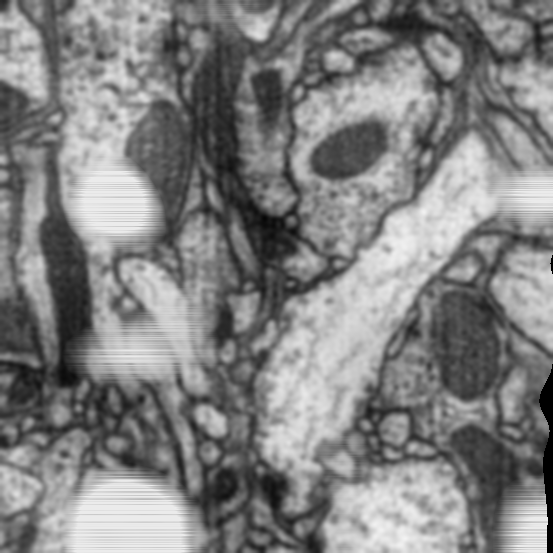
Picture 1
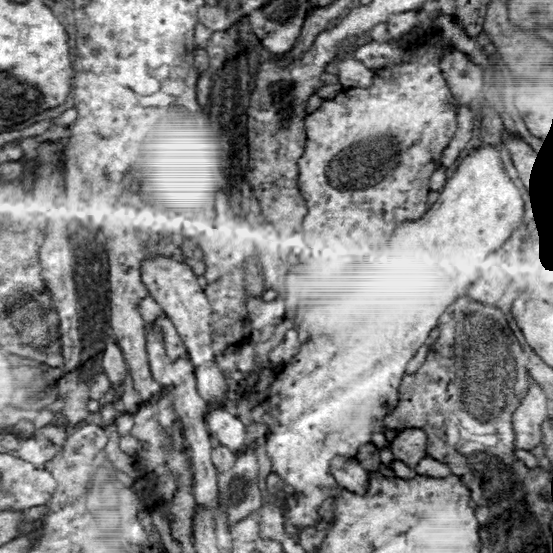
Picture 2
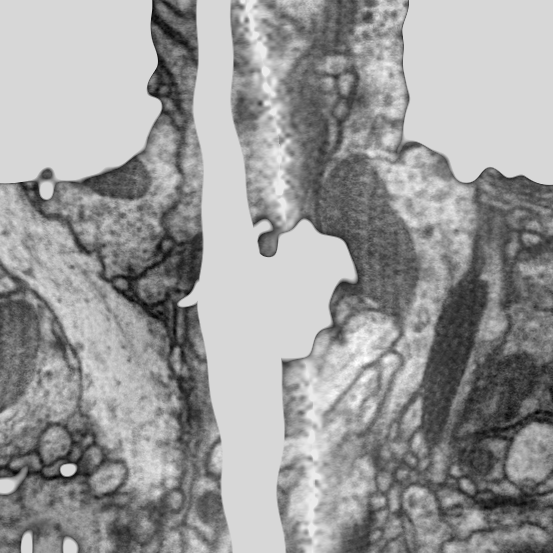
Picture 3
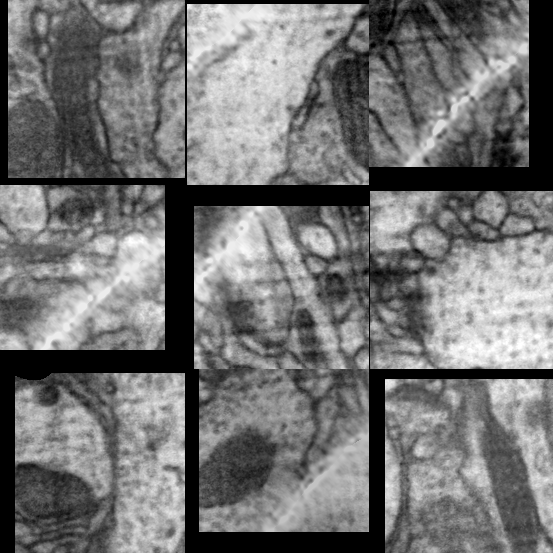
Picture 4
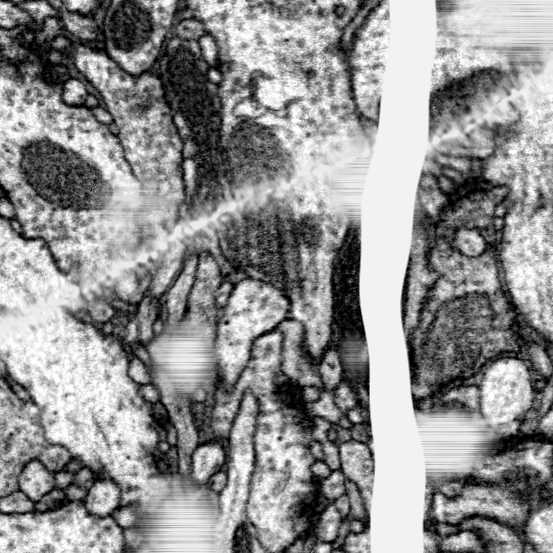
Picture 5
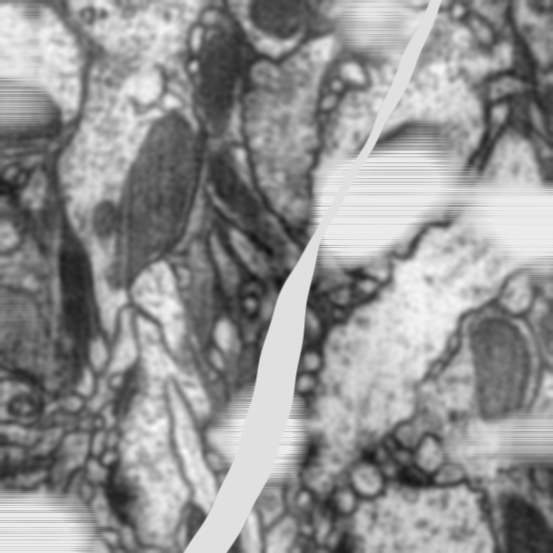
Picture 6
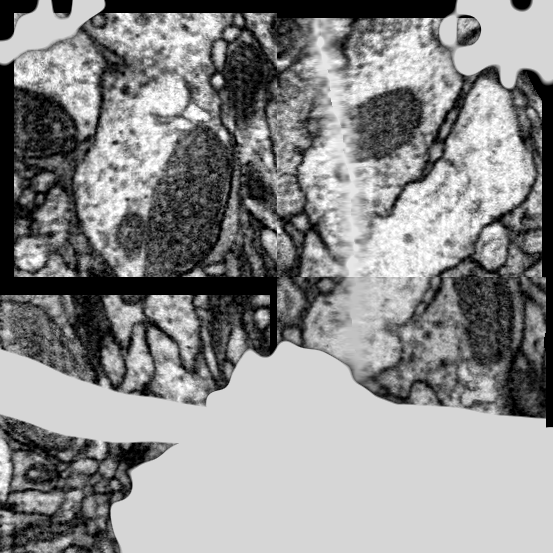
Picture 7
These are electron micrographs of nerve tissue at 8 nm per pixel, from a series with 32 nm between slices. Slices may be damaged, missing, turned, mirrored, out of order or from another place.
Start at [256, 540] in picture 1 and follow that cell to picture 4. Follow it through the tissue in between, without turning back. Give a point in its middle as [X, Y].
[376, 332]

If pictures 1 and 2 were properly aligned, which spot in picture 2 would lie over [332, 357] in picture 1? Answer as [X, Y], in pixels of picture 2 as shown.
[350, 372]

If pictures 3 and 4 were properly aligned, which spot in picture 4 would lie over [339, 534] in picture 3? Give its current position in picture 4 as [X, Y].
[256, 299]

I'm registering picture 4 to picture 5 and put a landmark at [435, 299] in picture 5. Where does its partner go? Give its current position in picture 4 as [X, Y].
[469, 495]

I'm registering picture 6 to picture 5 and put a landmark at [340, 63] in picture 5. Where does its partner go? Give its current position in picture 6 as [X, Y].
[91, 67]

